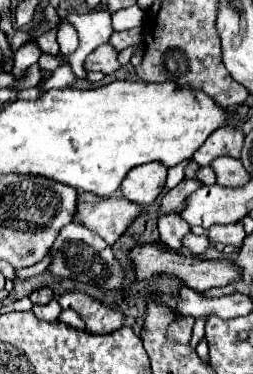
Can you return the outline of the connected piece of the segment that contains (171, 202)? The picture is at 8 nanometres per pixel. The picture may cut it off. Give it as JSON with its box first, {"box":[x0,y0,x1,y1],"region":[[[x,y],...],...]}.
{"box":[159,179,201,215],"region":[[[183,179],[175,189],[167,191],[163,195],[163,201],[161,201],[161,209],[159,213],[161,215],[169,215],[169,213],[179,213],[185,209],[185,203],[187,203],[187,197],[201,187],[201,181],[197,179]]]}

